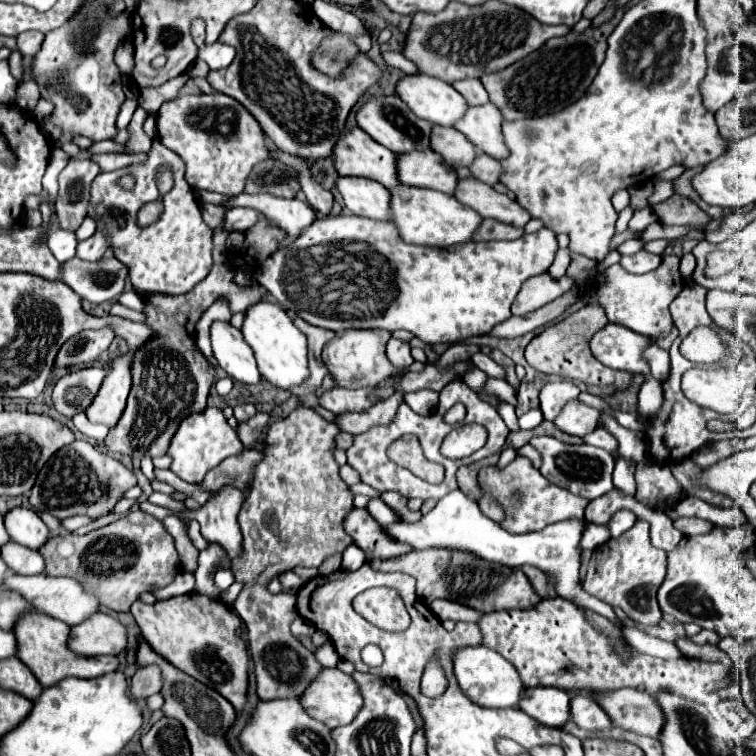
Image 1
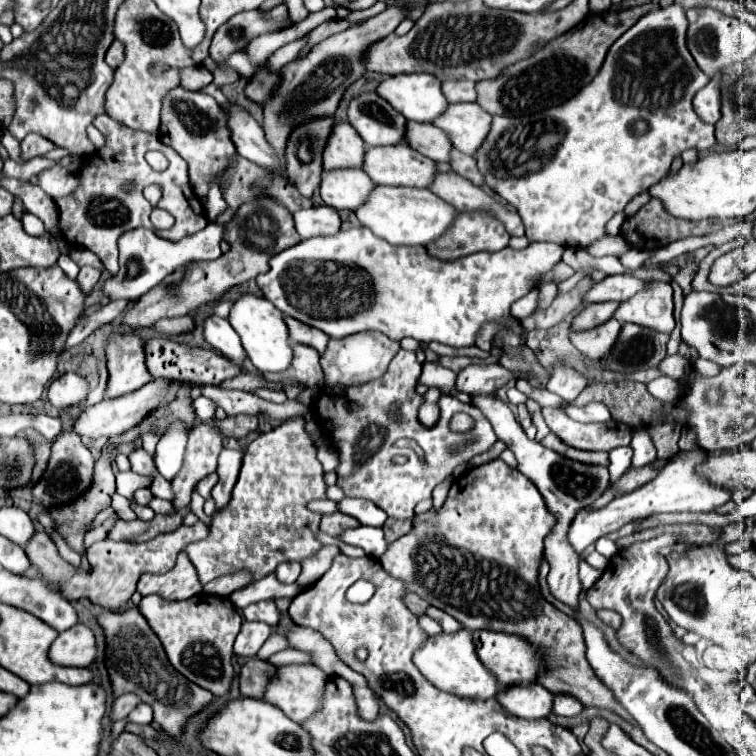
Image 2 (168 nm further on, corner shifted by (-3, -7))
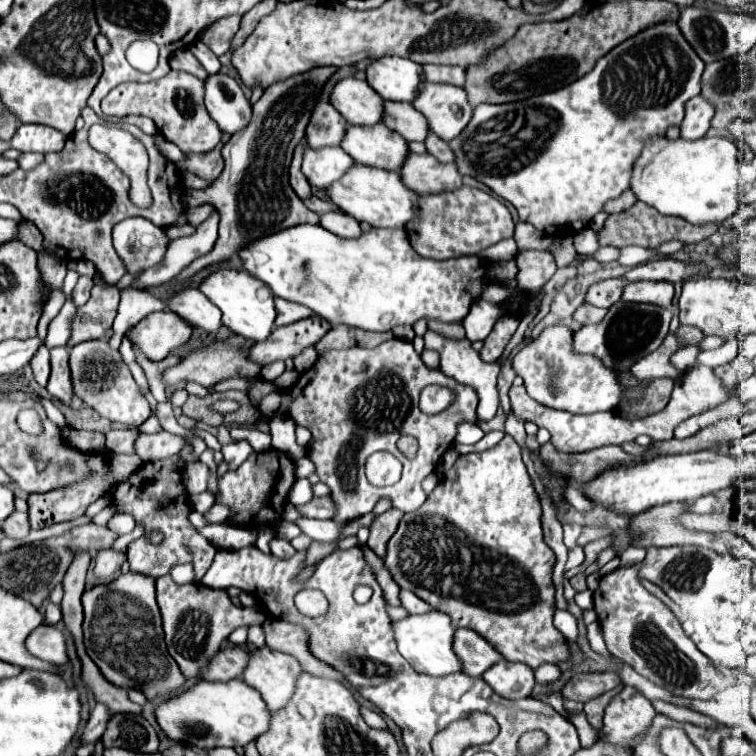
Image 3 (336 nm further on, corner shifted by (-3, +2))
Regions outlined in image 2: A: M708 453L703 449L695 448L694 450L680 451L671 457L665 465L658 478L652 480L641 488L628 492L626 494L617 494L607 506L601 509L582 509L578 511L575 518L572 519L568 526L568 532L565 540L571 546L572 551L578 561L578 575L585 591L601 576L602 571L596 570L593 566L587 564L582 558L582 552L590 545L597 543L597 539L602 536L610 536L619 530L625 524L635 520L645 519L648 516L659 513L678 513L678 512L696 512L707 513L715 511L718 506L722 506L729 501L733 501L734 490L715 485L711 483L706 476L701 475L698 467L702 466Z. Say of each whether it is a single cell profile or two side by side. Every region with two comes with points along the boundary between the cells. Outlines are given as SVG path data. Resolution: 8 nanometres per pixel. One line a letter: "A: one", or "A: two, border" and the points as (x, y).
A: one

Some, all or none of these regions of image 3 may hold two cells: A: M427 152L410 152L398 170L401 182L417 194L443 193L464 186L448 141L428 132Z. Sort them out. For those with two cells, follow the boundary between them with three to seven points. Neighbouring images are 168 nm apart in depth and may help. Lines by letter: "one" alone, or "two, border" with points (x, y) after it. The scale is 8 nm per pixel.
A: two, border (426, 152), (441, 162), (453, 163)

